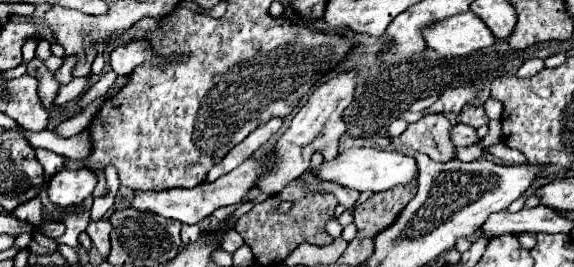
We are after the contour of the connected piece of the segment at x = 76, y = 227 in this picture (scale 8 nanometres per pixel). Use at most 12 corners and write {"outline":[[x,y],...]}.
{"outline":[[94,197],[81,203],[74,215],[63,221],[66,231],[54,239],[79,250],[78,236],[90,222]]}

